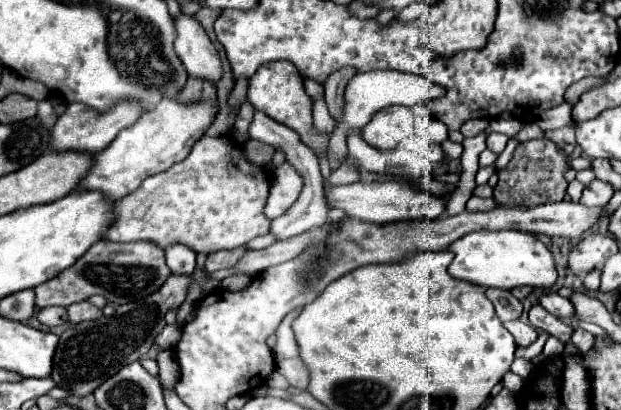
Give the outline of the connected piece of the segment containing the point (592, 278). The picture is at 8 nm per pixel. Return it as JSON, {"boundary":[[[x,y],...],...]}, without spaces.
{"boundary":[[[594,269],[590,271],[584,280],[585,288],[590,293],[596,292],[600,287],[600,283],[601,270],[599,269]]]}

